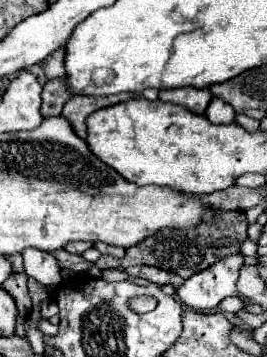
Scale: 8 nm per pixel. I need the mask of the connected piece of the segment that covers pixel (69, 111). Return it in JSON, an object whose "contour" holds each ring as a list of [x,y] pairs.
{"contour":[[[113,94],[113,96],[73,96],[65,108],[63,108],[63,116],[71,120],[73,130],[77,132],[79,138],[87,138],[87,126],[85,120],[91,112],[125,102],[129,98],[135,98],[135,94]]]}

